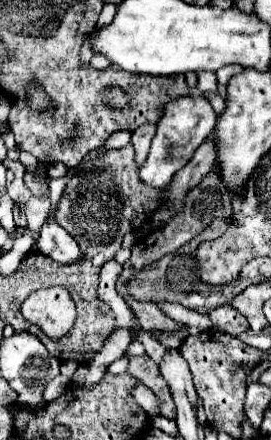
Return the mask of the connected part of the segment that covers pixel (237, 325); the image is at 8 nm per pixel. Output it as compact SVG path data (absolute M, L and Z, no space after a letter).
M221 305L221 307L215 307L211 313L209 313L211 321L213 321L213 327L219 329L219 331L227 331L229 335L239 335L239 333L245 333L249 329L249 323L243 315L239 315L237 309L233 309L231 305Z

